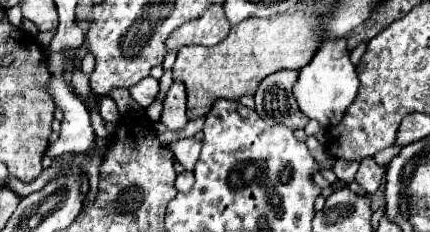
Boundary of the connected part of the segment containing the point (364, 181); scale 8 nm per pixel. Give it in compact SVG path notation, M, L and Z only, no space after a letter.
M367 158L367 160L361 162L361 166L359 166L357 174L355 174L355 180L361 184L361 188L367 194L375 194L379 190L379 186L383 184L385 170L387 170L387 166L375 164L373 158Z

